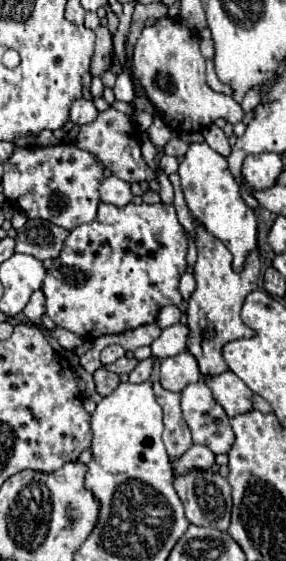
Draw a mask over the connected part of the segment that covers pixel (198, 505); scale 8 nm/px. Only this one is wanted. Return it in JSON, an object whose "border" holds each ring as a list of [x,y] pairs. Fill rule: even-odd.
{"border":[[[189,472],[173,482],[189,524],[225,532],[231,518],[231,486],[215,472]]]}

